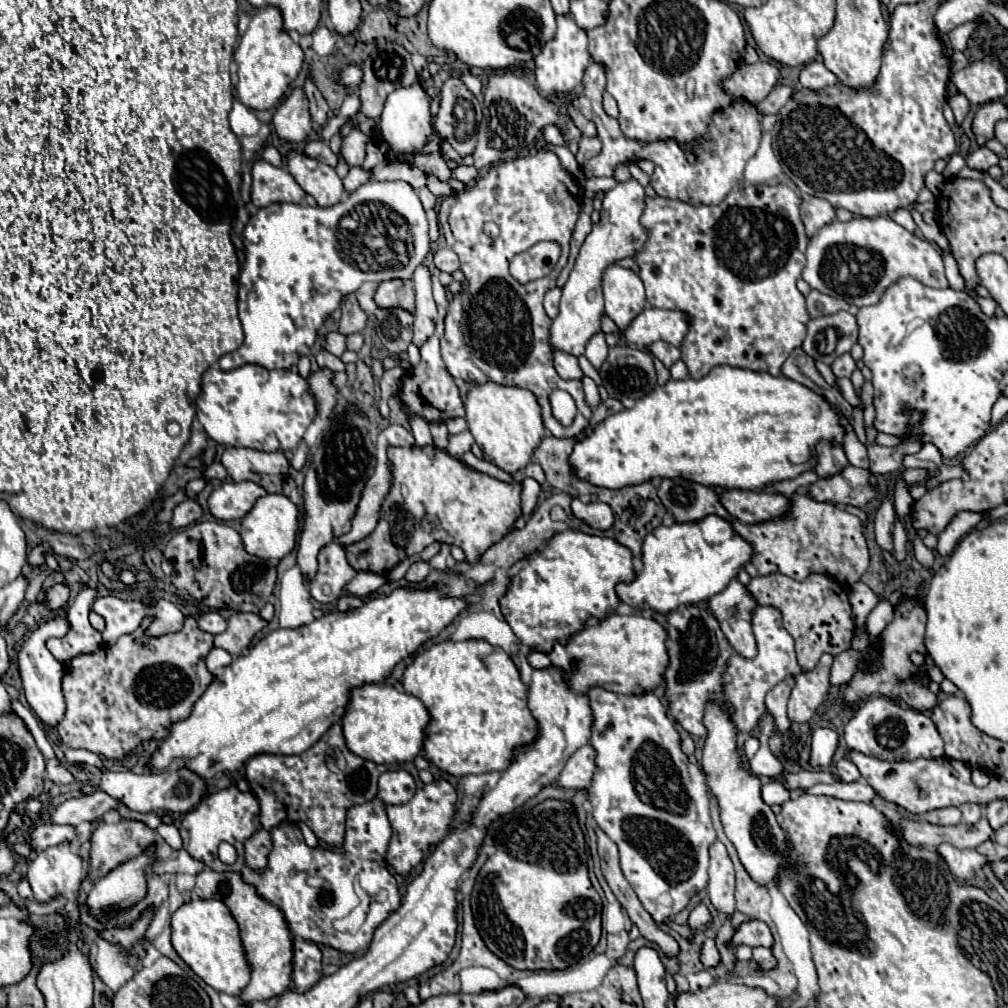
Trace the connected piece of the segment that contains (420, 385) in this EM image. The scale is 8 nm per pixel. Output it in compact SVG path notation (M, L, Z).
M432 278L432 288L434 288L434 300L438 304L438 314L440 320L436 324L436 330L432 334L432 338L428 338L422 346L420 346L420 364L414 366L408 374L404 374L400 390L398 390L398 400L404 412L408 412L410 416L420 416L426 422L446 422L450 418L456 416L464 416L464 406L462 406L462 398L460 392L452 380L452 376L446 370L446 364L440 356L440 332L444 332L444 316L446 316L446 308L448 308L448 300L446 300L446 288L438 282L438 278Z

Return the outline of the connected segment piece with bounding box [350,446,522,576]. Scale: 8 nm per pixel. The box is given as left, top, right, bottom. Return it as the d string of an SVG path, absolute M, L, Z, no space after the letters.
M406 446L406 448L388 448L388 464L392 470L392 486L380 508L380 518L374 532L362 542L352 546L352 568L354 570L370 570L374 574L388 574L398 562L406 556L422 552L432 542L440 540L446 544L456 544L464 550L466 562L474 564L484 550L496 542L500 542L508 532L514 530L516 520L522 516L520 510L520 492L522 484L518 482L502 482L488 474L470 470L458 458L448 456L442 448L436 446Z

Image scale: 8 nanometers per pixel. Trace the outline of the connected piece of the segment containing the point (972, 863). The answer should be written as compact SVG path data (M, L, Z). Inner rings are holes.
M940 844L938 852L944 856L944 860L948 862L952 874L956 874L962 880L970 880L980 868L984 868L988 864L988 858L982 856L976 850L960 850L952 844Z

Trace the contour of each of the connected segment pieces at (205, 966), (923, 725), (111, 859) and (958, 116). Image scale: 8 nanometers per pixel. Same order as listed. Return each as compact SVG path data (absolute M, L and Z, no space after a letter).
M194 898L182 904L172 914L172 946L178 956L214 990L238 996L240 990L250 982L248 962L240 942L238 924L232 918L228 906L220 900Z
M876 696L864 702L864 706L860 706L846 724L844 736L848 748L880 760L916 760L944 756L944 742L934 722L926 714L912 708L902 708L898 702L884 696Z
M120 820L116 824L100 822L94 832L90 840L90 870L96 872L96 878L102 878L120 862L140 854L148 842L156 842L156 832L136 820Z
M962 94L950 96L950 98L948 98L948 102L950 102L950 108L954 110L956 124L960 126L960 124L962 124L962 120L964 120L964 116L966 116L966 112L968 112L968 108L970 108L970 102L968 102Z

